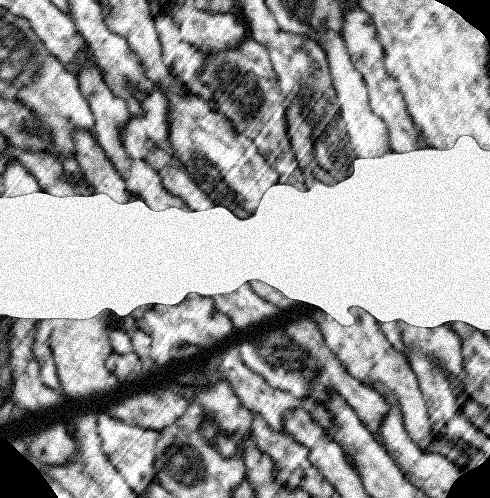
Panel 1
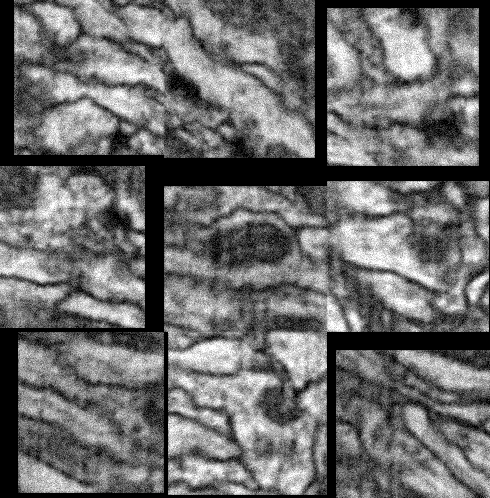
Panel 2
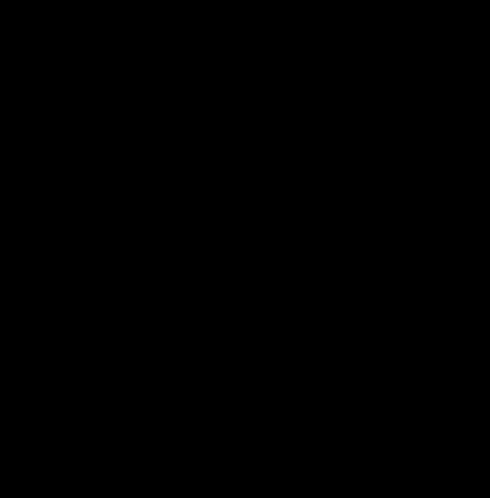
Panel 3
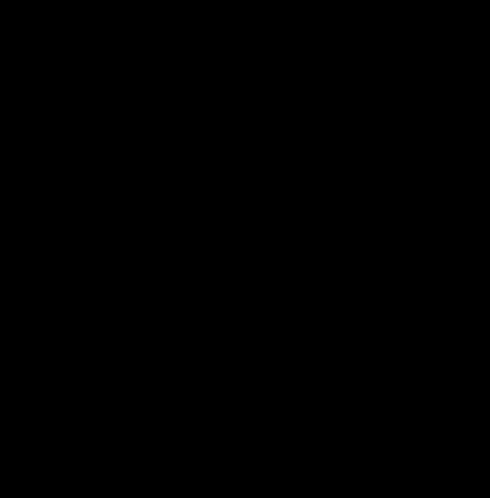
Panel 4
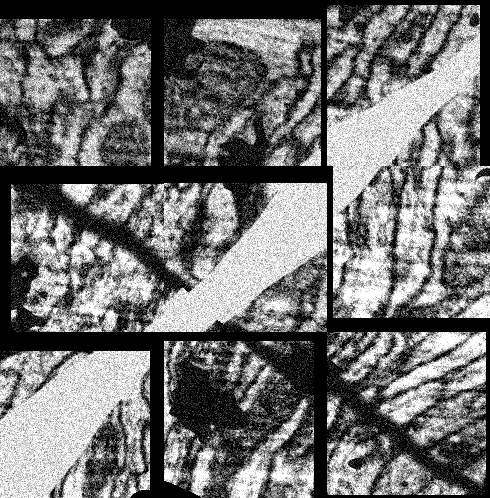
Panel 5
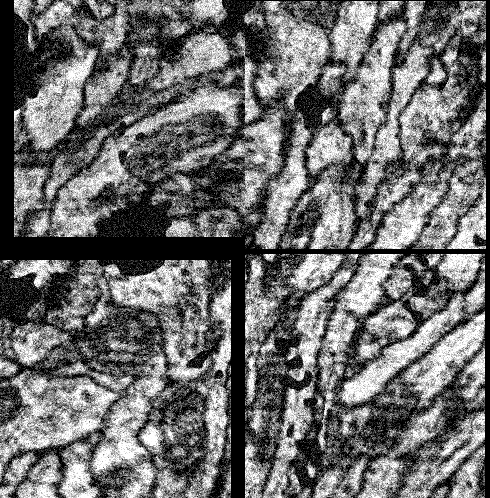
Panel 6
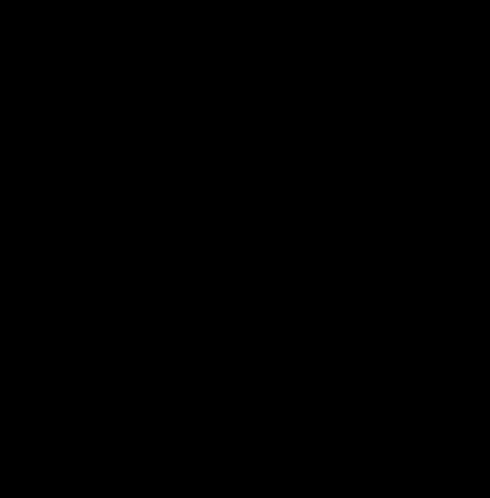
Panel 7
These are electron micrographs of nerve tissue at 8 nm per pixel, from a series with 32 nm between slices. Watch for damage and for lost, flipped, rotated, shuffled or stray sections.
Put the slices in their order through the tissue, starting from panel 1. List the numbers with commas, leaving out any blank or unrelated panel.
1, 2, 6, 5

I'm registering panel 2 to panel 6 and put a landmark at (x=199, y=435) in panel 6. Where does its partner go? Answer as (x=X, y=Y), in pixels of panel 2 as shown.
(x=242, y=259)

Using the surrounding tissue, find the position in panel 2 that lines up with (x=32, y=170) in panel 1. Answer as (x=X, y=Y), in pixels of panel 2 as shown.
(x=415, y=88)

